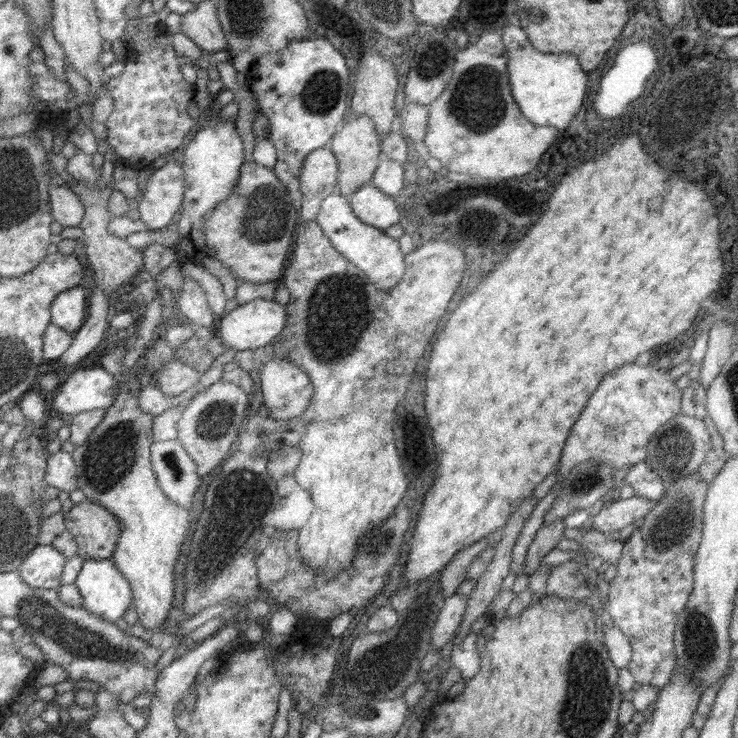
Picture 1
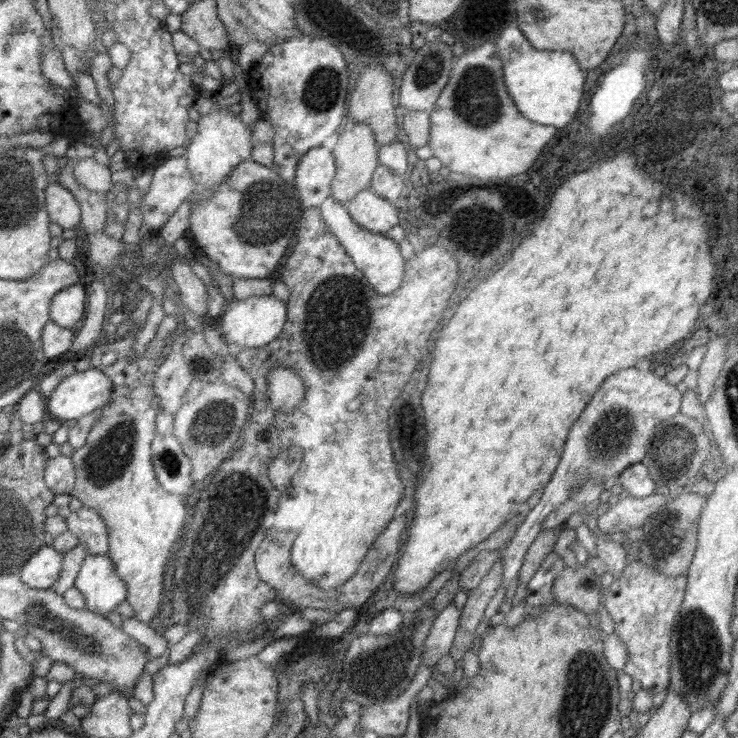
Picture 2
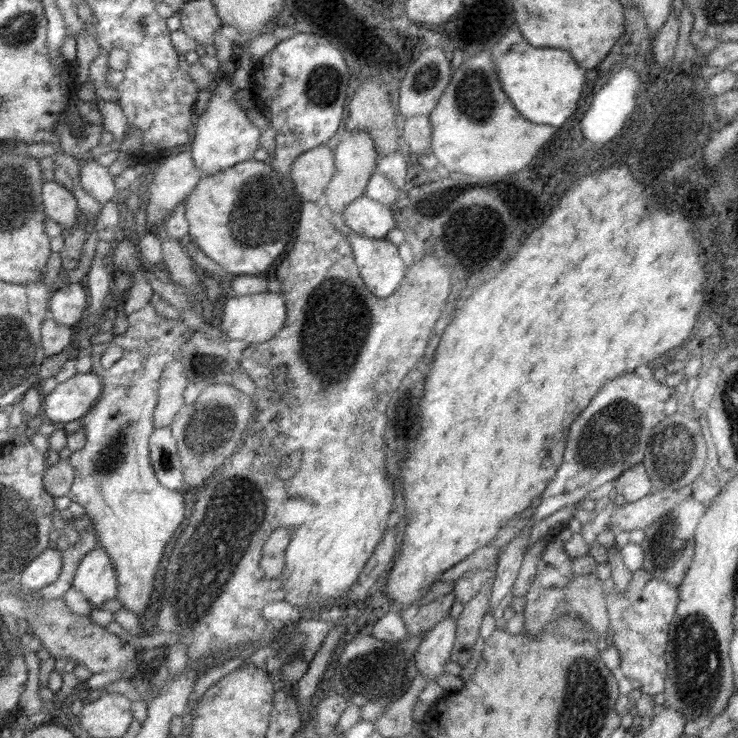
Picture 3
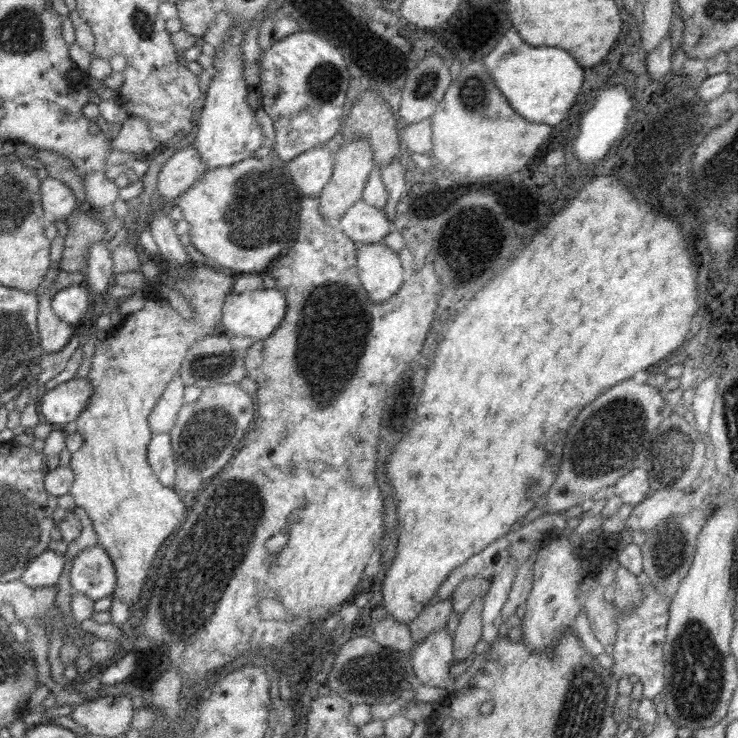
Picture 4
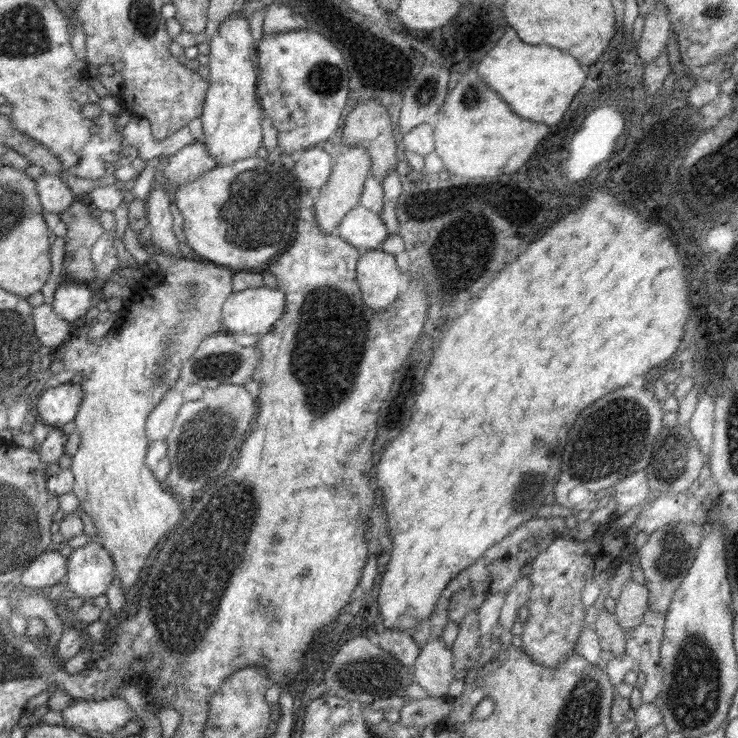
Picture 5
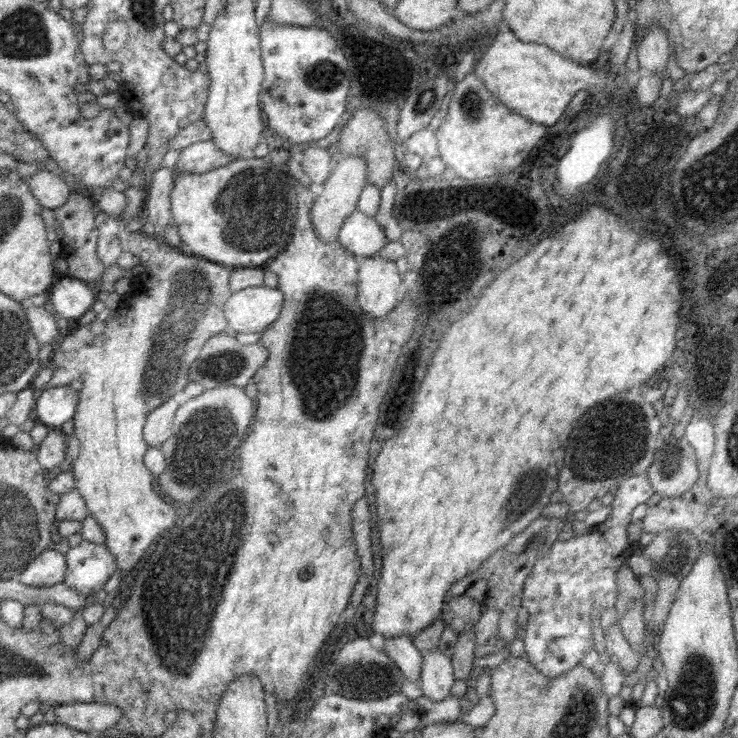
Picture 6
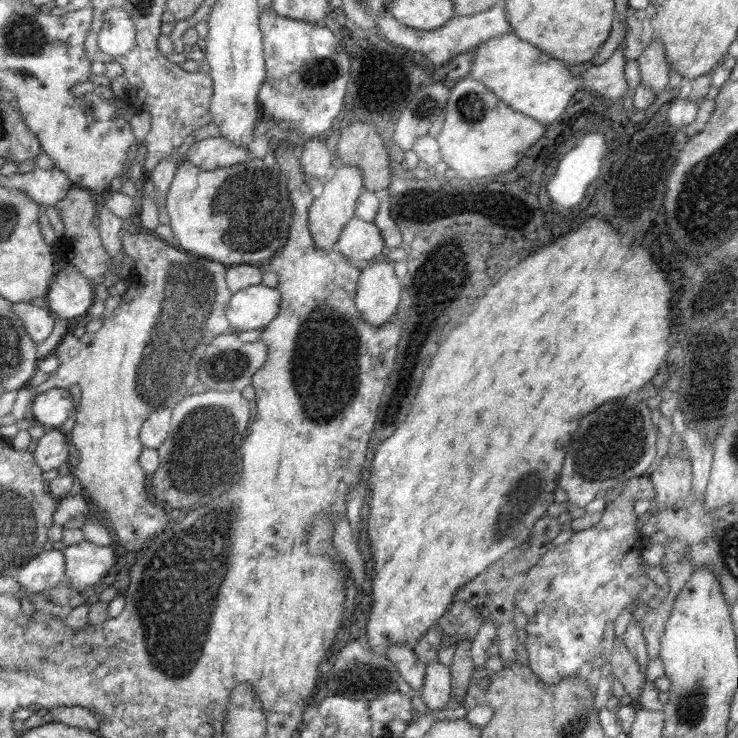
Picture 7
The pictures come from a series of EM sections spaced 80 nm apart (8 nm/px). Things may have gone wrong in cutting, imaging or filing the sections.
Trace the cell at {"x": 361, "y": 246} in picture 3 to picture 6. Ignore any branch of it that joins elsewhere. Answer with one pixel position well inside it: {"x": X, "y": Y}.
{"x": 378, "y": 282}

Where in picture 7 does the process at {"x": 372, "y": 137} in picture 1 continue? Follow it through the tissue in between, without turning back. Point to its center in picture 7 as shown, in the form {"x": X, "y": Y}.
{"x": 328, "y": 215}

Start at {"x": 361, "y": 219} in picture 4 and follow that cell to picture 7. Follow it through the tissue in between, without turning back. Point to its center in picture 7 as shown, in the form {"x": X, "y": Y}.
{"x": 360, "y": 240}

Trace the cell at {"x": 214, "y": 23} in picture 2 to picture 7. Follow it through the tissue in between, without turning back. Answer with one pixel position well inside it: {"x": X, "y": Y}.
{"x": 183, "y": 1}

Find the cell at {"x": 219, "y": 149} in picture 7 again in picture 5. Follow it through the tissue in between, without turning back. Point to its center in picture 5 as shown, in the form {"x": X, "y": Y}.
{"x": 189, "y": 163}

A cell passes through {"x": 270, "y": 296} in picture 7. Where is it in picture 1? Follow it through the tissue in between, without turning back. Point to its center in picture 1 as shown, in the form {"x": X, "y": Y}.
{"x": 249, "y": 326}

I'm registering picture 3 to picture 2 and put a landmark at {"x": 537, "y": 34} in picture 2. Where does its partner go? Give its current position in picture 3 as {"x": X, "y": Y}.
{"x": 537, "y": 34}

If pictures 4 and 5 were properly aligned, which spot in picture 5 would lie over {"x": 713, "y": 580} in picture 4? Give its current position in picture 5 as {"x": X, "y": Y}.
{"x": 713, "y": 580}

